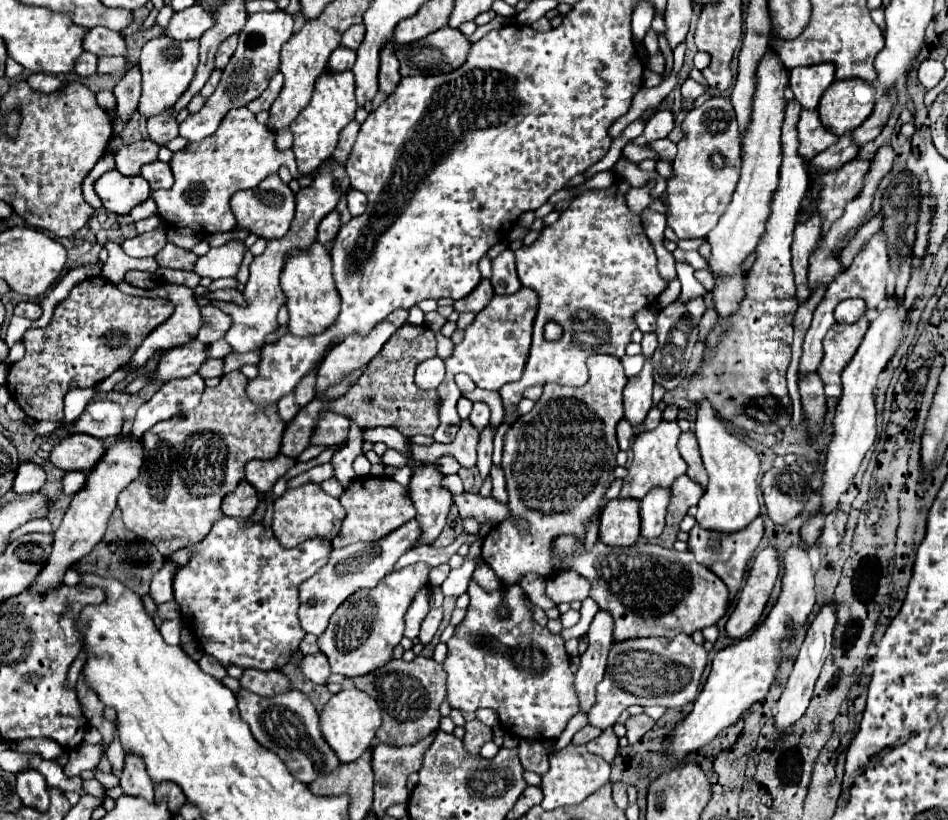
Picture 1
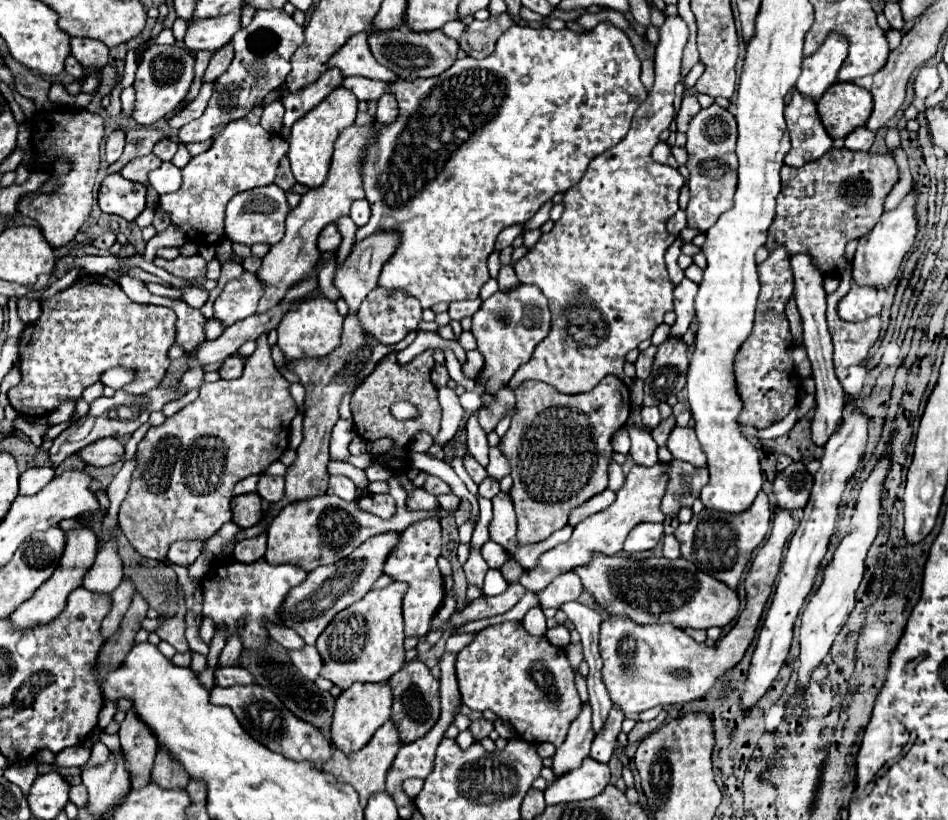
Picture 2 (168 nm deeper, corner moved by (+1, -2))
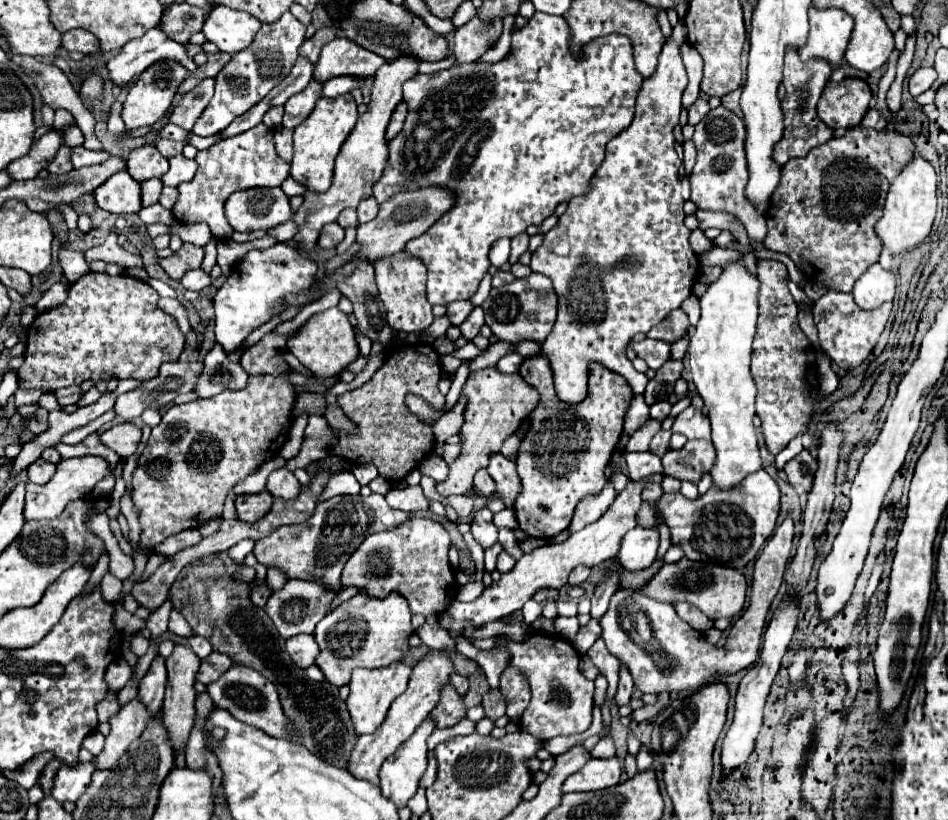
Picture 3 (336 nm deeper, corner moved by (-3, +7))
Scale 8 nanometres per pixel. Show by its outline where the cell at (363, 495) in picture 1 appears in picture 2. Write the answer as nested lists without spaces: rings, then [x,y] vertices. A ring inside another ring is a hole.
[[[367,494],[357,502],[363,510],[379,518],[391,518],[395,514],[395,500],[389,494]]]

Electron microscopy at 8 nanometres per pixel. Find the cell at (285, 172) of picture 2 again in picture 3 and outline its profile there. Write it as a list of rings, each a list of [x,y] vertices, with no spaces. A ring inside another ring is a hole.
[[[285,127],[275,129],[275,149],[283,161],[291,163],[291,157],[293,157],[293,131],[291,129],[285,129]]]

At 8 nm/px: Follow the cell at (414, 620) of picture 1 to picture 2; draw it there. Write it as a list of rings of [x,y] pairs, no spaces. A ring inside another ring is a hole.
[[[427,518],[411,524],[399,536],[399,544],[395,544],[391,556],[387,556],[383,564],[383,574],[387,574],[393,582],[405,582],[409,586],[403,598],[405,636],[427,636],[427,632],[431,630],[431,620],[445,598],[443,576],[437,568],[439,556],[441,556],[441,526],[437,518]]]

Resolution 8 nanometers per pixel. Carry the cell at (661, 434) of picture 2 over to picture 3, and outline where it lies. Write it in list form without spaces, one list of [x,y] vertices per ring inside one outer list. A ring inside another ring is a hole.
[[[659,431],[655,437],[653,437],[653,441],[651,441],[651,451],[655,451],[659,457],[663,457],[665,455],[665,451],[669,449],[669,439],[671,439],[671,431]]]

